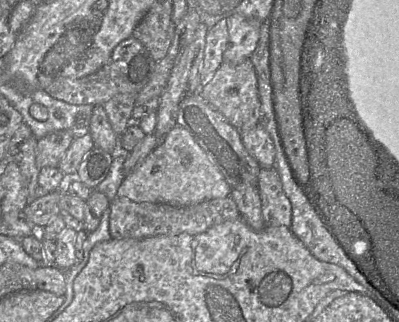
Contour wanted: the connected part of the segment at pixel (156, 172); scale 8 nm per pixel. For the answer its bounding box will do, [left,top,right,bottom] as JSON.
[117,125,231,206]

